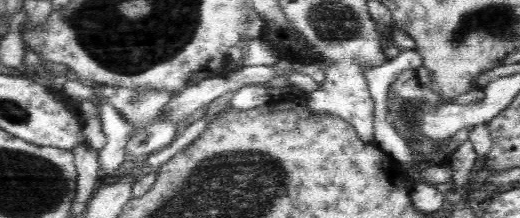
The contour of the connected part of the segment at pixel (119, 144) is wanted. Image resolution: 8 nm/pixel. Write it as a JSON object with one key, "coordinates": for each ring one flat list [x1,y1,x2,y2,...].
{"coordinates":[[99,97,97,101,93,99,92,102,100,105,99,117,107,138,106,144,98,151,98,164,105,176,111,176,113,171,129,159,126,143,136,131,127,120,123,120,123,114,119,114,111,104,107,104,105,97]]}

